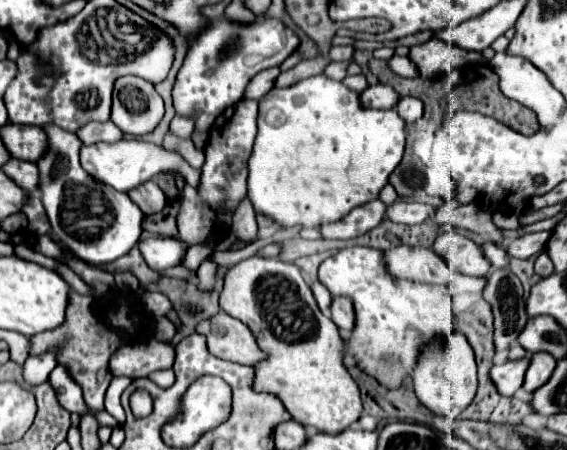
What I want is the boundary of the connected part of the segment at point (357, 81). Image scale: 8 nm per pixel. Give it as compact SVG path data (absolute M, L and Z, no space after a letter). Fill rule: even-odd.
M360 74L360 76L346 76L346 78L344 78L344 84L346 84L350 90L356 90L358 94L368 88L368 82L366 82L366 76L364 76L364 74Z

